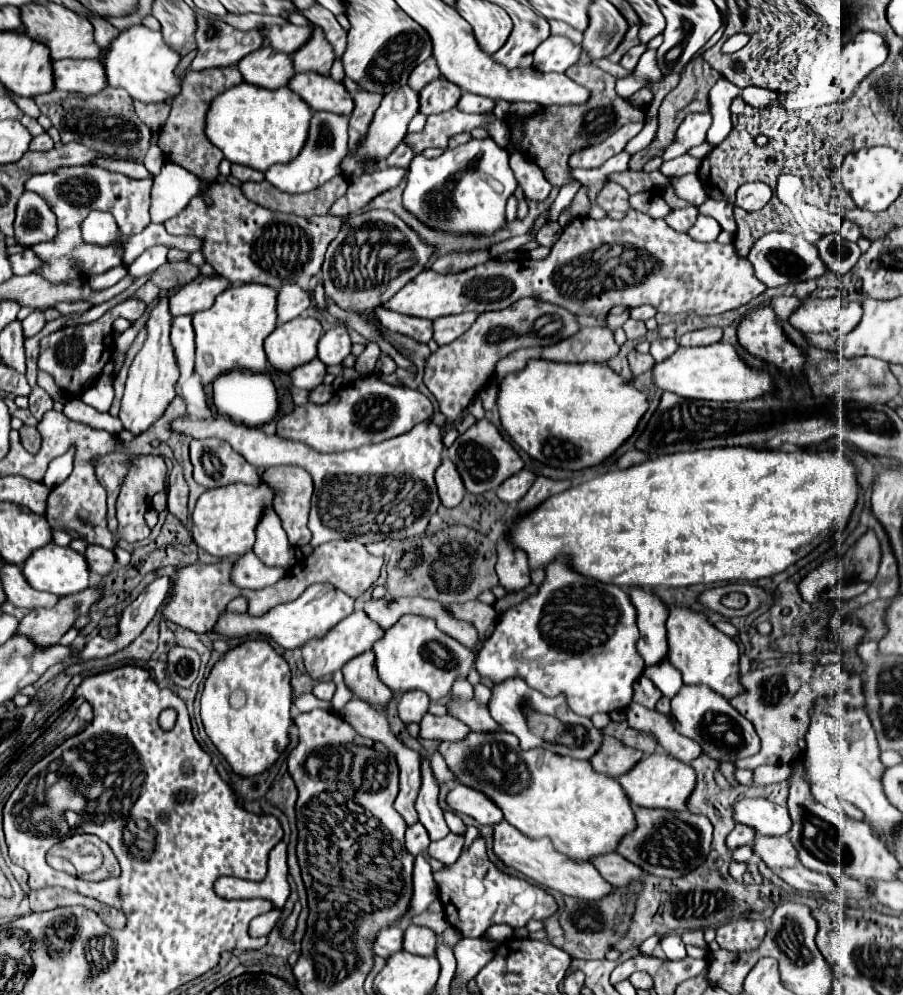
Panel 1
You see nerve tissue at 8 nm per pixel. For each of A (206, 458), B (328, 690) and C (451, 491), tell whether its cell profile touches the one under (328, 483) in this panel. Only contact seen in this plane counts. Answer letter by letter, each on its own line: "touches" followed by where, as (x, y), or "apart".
A: touches (230, 447)
B: apart
C: touches (434, 480)

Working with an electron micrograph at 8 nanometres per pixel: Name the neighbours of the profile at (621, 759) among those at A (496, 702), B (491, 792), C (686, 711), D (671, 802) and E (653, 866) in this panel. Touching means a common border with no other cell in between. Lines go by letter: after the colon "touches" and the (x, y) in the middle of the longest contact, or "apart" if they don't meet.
A: touches (597, 749)
B: touches (600, 773)
C: apart
D: touches (631, 767)
E: apart

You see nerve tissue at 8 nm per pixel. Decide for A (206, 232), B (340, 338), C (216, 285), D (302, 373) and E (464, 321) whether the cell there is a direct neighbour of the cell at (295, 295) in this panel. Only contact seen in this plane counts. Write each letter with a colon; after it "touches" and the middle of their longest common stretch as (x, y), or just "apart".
A: touches (289, 283)
B: apart
C: apart
D: apart
E: apart

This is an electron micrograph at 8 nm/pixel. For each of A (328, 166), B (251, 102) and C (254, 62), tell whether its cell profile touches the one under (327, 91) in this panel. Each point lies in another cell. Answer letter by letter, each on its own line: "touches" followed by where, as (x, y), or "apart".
A: touches (331, 112)
B: touches (300, 97)
C: touches (290, 78)

